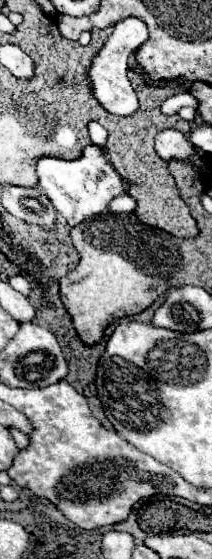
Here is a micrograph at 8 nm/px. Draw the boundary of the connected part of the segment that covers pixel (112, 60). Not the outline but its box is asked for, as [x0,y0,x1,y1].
[88,44,138,116]

